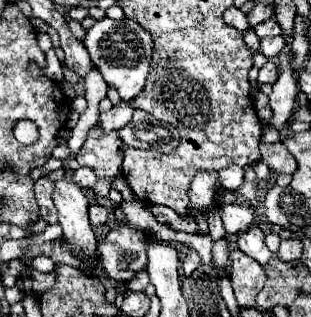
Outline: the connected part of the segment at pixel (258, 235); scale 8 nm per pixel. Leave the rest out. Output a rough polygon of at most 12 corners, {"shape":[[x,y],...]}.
{"shape":[[256,225],[238,237],[238,247],[266,265],[272,251]]}

